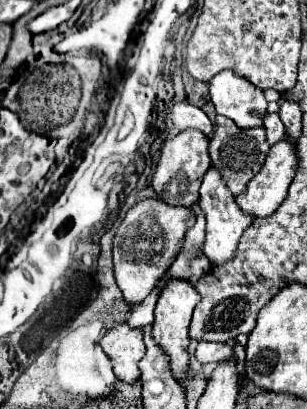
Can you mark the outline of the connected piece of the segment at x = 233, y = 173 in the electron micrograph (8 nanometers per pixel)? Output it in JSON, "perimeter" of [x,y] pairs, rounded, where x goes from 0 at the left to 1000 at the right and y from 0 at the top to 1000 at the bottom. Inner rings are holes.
{"perimeter":[[[726,281],[700,286],[700,320],[681,350],[681,379],[694,403],[720,418],[720,433],[733,438],[733,452],[759,477],[779,477],[798,467],[811,438],[850,413],[863,399],[863,384],[876,374],[876,350],[863,345],[863,320],[857,311],[824,311],[824,315],[779,315],[752,291],[733,291]]]}

